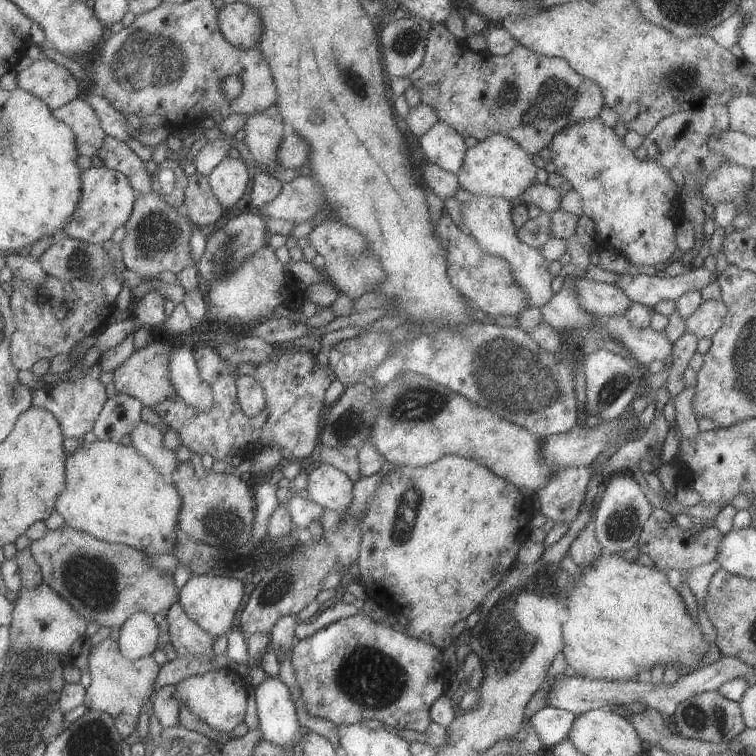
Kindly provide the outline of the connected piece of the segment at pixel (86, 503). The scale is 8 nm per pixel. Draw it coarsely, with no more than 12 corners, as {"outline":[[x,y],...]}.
{"outline":[[81,440],[55,510],[149,557],[182,498],[136,448]]}

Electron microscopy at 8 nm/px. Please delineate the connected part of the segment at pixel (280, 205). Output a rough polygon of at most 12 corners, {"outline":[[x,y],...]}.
{"outline":[[310,175],[283,184],[256,212],[267,220],[303,223],[322,209]]}

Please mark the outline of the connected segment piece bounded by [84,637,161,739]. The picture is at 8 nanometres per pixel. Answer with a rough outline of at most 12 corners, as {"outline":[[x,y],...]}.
{"outline":[[110,637],[89,652],[84,705],[134,734],[158,689],[152,655],[132,661]]}

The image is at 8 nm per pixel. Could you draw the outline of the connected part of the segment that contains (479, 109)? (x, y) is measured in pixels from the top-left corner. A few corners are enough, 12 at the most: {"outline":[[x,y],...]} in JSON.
{"outline":[[443,23],[409,79],[464,138],[534,157],[596,118],[602,88],[520,44],[476,52]]}

